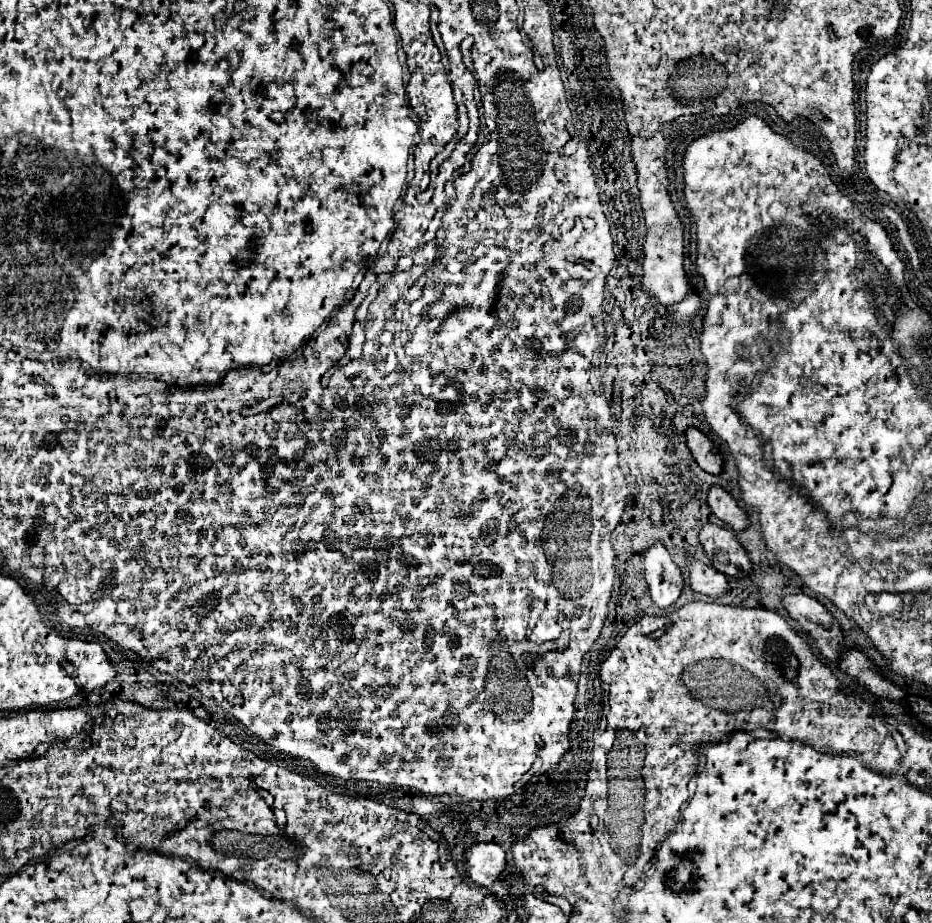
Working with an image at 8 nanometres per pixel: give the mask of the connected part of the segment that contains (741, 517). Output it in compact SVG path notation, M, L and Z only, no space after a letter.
M714 484L708 492L708 506L712 514L716 514L720 520L730 524L732 530L740 532L748 526L748 516L746 512L736 504L736 500L718 484Z

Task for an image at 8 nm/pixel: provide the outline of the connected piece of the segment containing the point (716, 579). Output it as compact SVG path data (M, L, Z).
M688 558L688 572L690 572L690 588L708 596L720 596L728 590L728 578L726 574L718 572L716 568L696 560Z

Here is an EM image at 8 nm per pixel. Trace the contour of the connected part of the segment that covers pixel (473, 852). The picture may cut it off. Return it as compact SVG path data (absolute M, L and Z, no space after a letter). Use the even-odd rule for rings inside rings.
M474 842L464 850L464 858L468 876L478 886L492 888L504 876L506 856L496 842Z

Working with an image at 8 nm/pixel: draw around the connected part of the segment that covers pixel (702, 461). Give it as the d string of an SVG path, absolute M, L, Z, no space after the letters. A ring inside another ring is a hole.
M688 428L686 430L686 446L690 448L694 460L698 466L710 474L720 474L724 456L718 452L718 448L712 444L708 436L704 436L698 428Z

